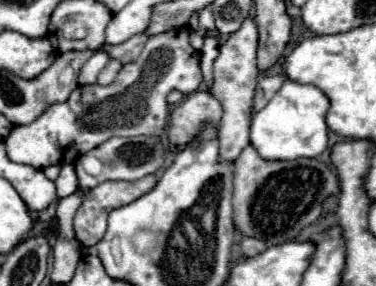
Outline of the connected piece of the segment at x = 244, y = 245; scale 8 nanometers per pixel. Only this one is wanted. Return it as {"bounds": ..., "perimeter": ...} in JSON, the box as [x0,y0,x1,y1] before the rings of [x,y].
{"bounds":[240,238,268,256],"perimeter":[[[242,238],[240,248],[242,248],[242,252],[244,252],[246,256],[258,256],[258,254],[262,254],[268,246],[266,246],[266,242],[256,240],[256,238]]]}

